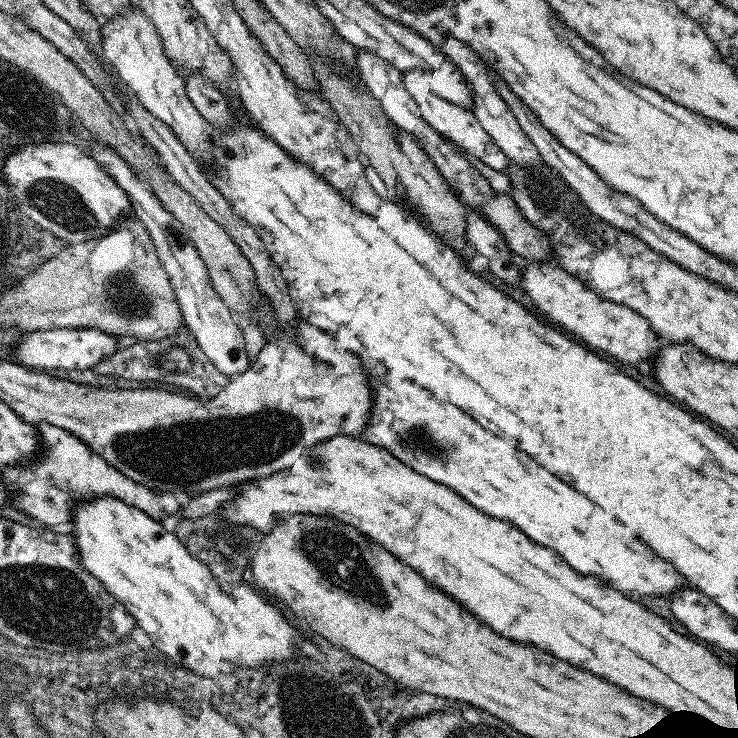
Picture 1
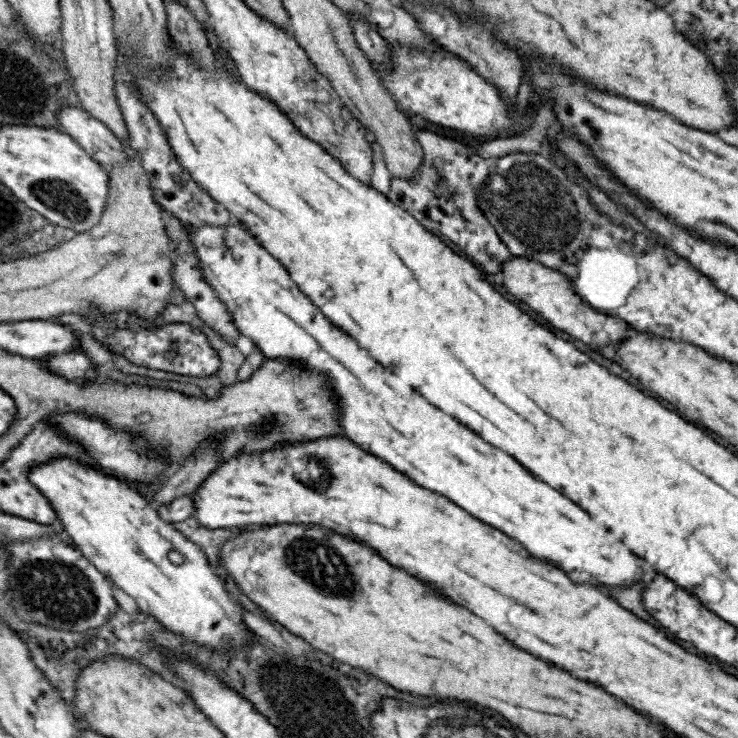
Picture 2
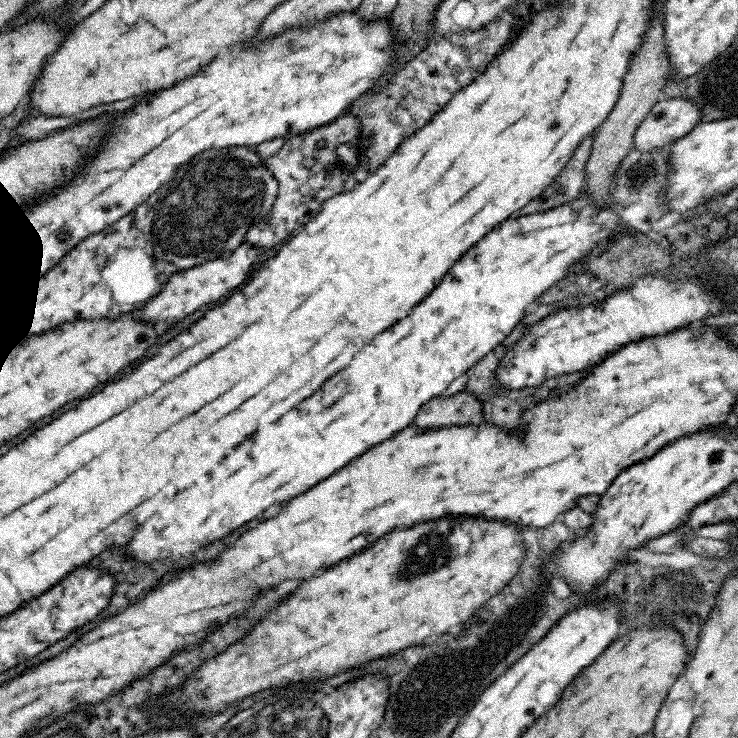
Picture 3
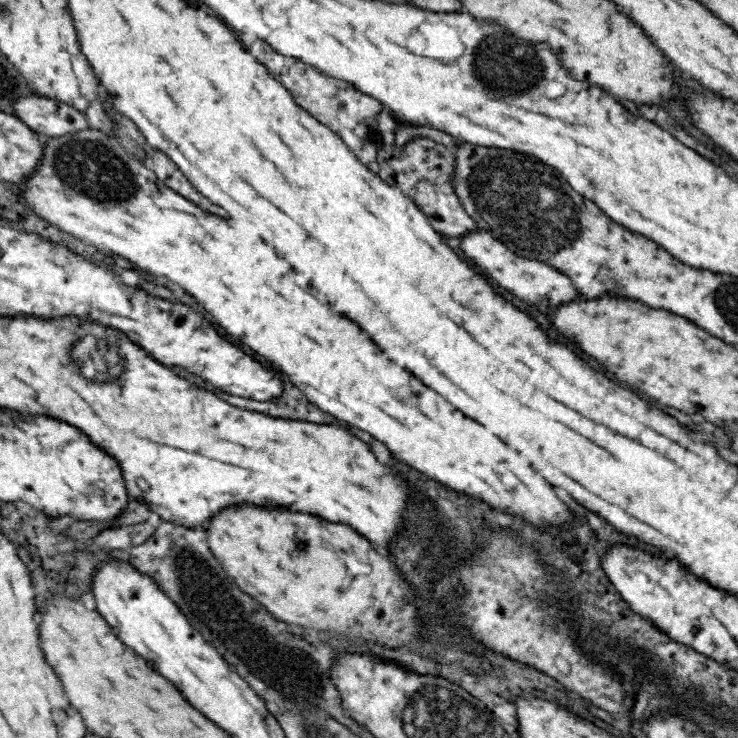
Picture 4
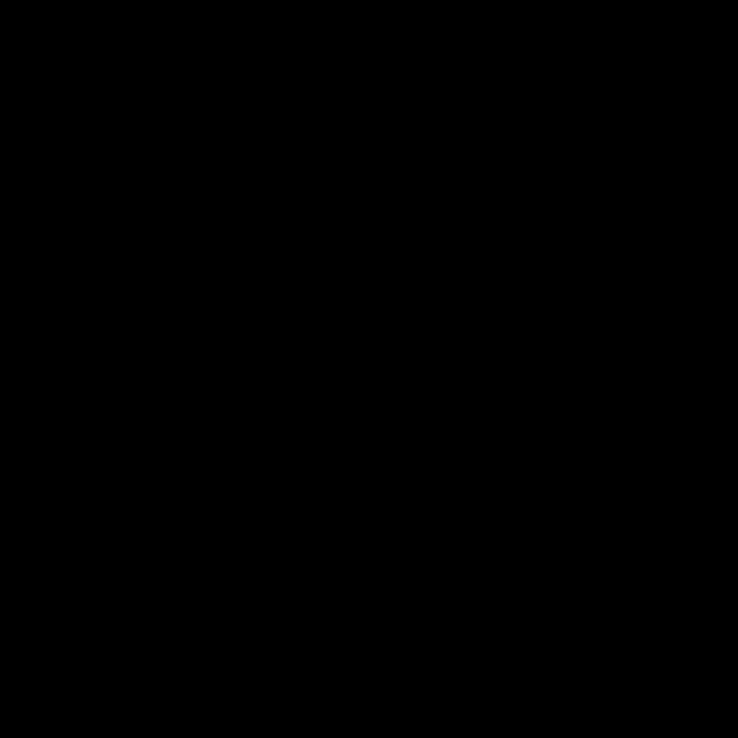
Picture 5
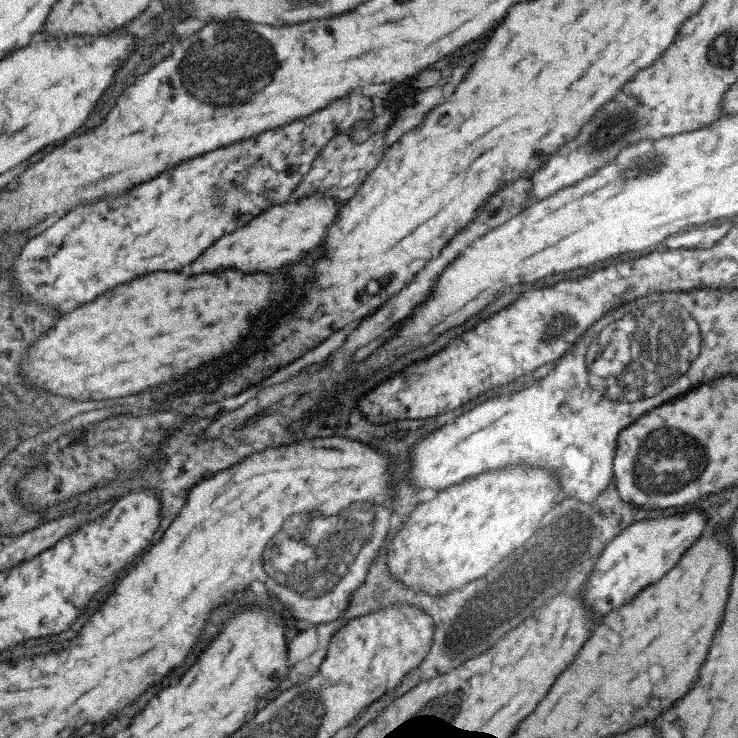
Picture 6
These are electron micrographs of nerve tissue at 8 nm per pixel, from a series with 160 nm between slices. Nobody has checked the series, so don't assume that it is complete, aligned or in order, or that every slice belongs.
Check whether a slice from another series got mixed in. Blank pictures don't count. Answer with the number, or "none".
none

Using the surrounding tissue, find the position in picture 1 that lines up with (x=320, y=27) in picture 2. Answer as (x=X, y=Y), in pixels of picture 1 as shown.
(x=317, y=37)

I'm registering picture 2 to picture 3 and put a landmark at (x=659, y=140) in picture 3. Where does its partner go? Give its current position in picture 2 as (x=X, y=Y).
(x=78, y=140)

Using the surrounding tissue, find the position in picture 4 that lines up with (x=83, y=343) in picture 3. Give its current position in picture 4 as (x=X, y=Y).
(x=654, y=343)

